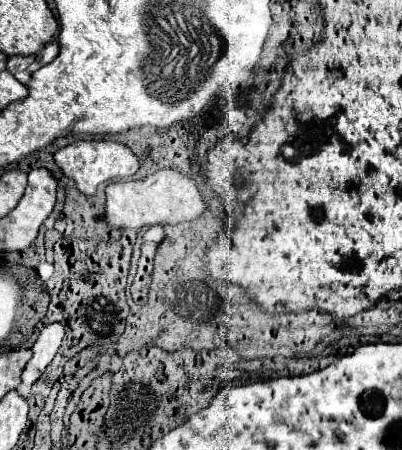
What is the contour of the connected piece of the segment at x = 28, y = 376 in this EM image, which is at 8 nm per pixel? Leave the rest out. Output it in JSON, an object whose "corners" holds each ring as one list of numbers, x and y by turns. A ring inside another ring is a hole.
{"corners":[[47,324,41,332,39,332,39,338,35,340,33,344,33,358,29,360,29,364,25,366,23,374,21,374,21,380,25,386,33,386,39,376,45,372,45,368,51,364,53,356,57,354,59,346,61,346,61,340,63,340,63,324]]}

